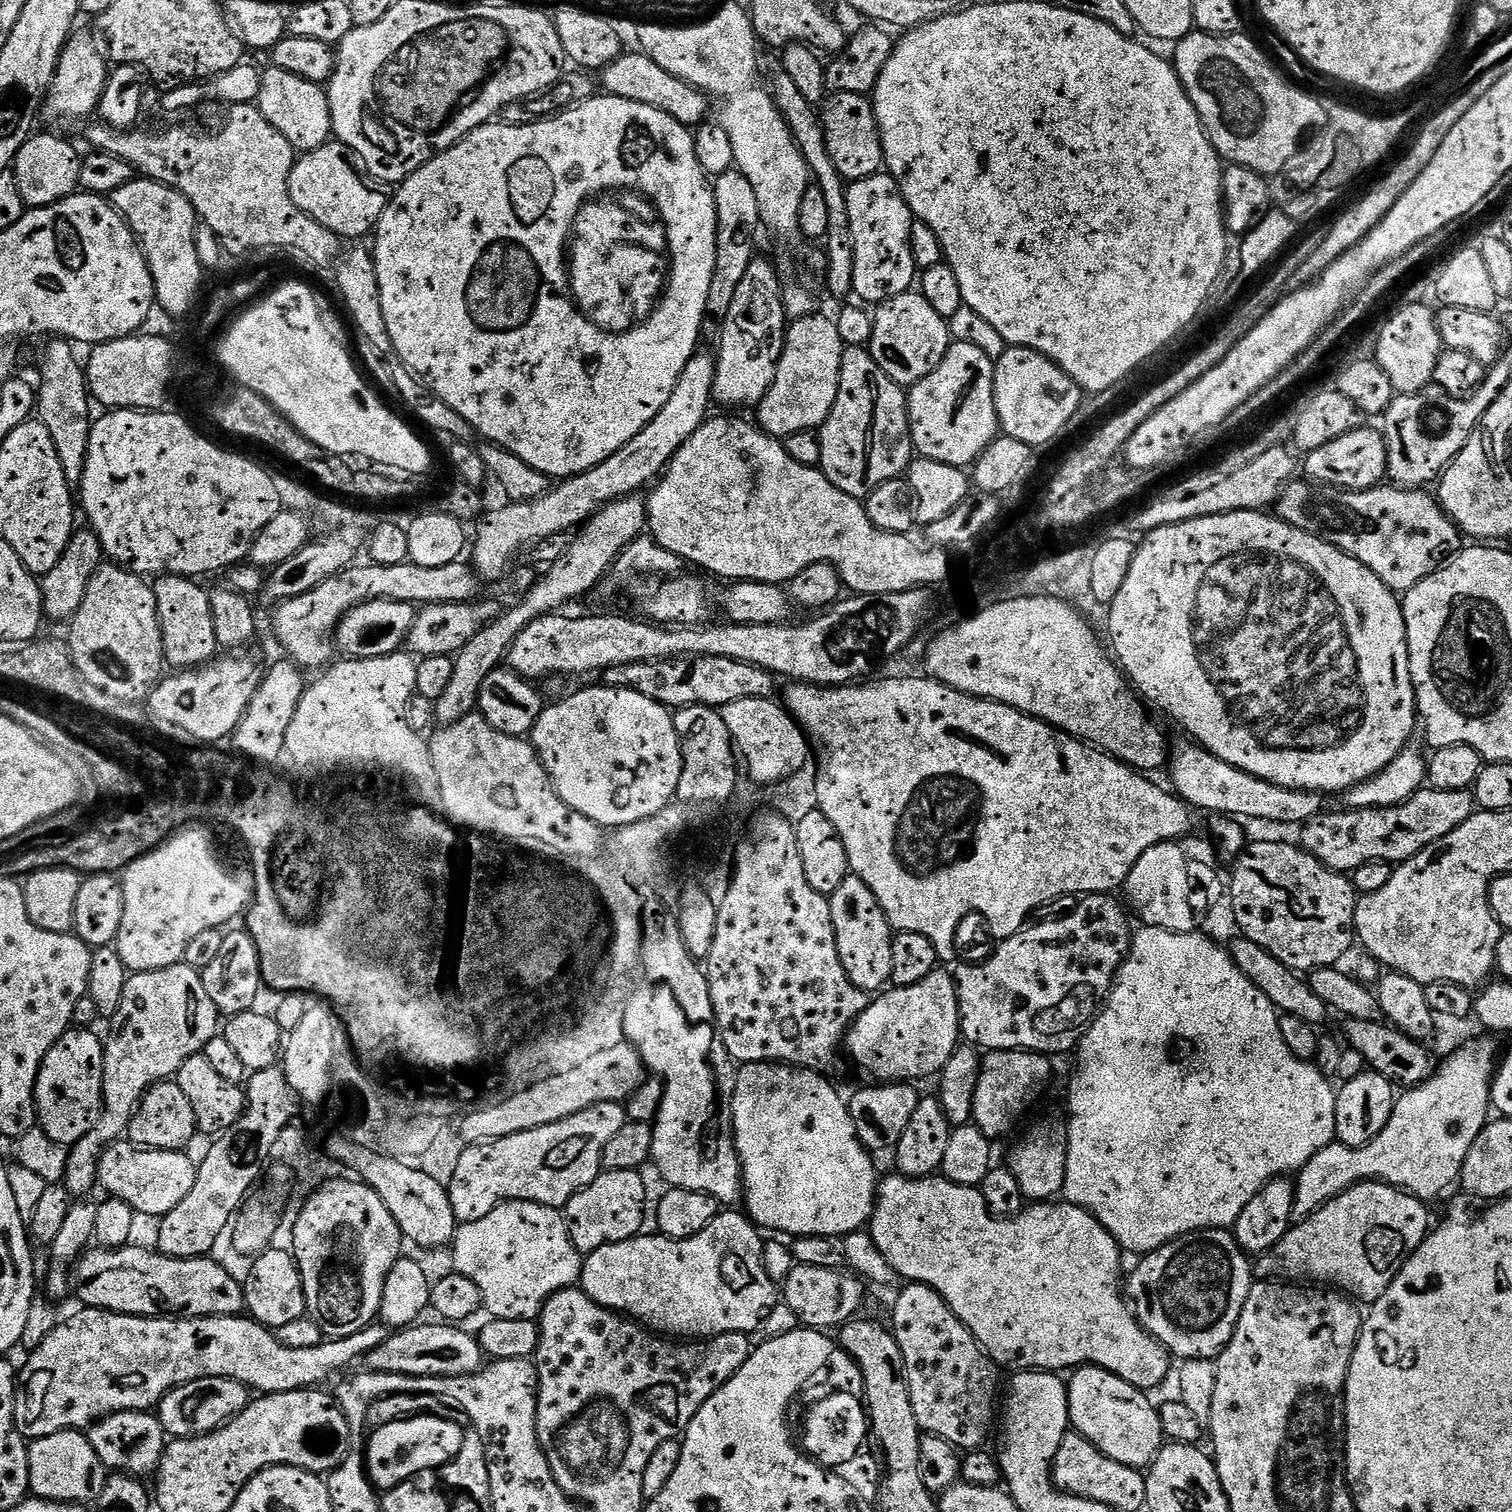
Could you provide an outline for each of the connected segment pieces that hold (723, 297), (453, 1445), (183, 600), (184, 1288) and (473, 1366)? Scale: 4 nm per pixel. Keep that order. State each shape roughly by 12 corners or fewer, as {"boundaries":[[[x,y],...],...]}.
{"boundaries":[[[746,174],[715,177],[708,316],[723,318],[762,225]],[[438,1416],[380,1427],[365,1449],[381,1491],[438,1469],[465,1429]],[[195,579],[152,584],[164,658],[187,670],[217,655],[210,598]],[[93,1247],[74,1296],[123,1316],[245,1311],[207,1255]],[[452,1322],[393,1331],[367,1371],[473,1376],[486,1355]]]}

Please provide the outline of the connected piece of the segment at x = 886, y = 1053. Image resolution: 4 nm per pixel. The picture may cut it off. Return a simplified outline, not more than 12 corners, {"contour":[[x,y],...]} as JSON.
{"contour":[[951,971],[877,995],[846,1052],[873,1081],[935,1077],[961,1043]]}

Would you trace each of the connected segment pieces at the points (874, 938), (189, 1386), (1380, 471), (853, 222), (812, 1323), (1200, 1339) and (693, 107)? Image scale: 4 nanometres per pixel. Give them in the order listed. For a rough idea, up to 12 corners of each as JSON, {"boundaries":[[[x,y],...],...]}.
{"boundaries":[[[862,878],[830,899],[838,958],[869,994],[890,984],[894,929]],[[198,1378],[158,1405],[169,1437],[223,1428],[250,1403],[230,1378]],[[1350,430],[1307,453],[1302,472],[1361,492],[1388,474],[1383,431]],[[887,174],[847,185],[853,291],[879,306],[918,276],[913,214]],[[793,1263],[782,1302],[805,1328],[857,1315],[861,1277]],[[1191,1232],[1126,1276],[1177,1361],[1222,1354],[1254,1283],[1235,1235]],[[639,50],[599,73],[609,96],[654,106],[689,126],[709,97]]]}

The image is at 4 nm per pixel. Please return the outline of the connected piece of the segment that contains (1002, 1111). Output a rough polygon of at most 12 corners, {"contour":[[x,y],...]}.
{"contour":[[989,1051],[972,1119],[999,1141],[1039,1098],[1052,1064]]}

